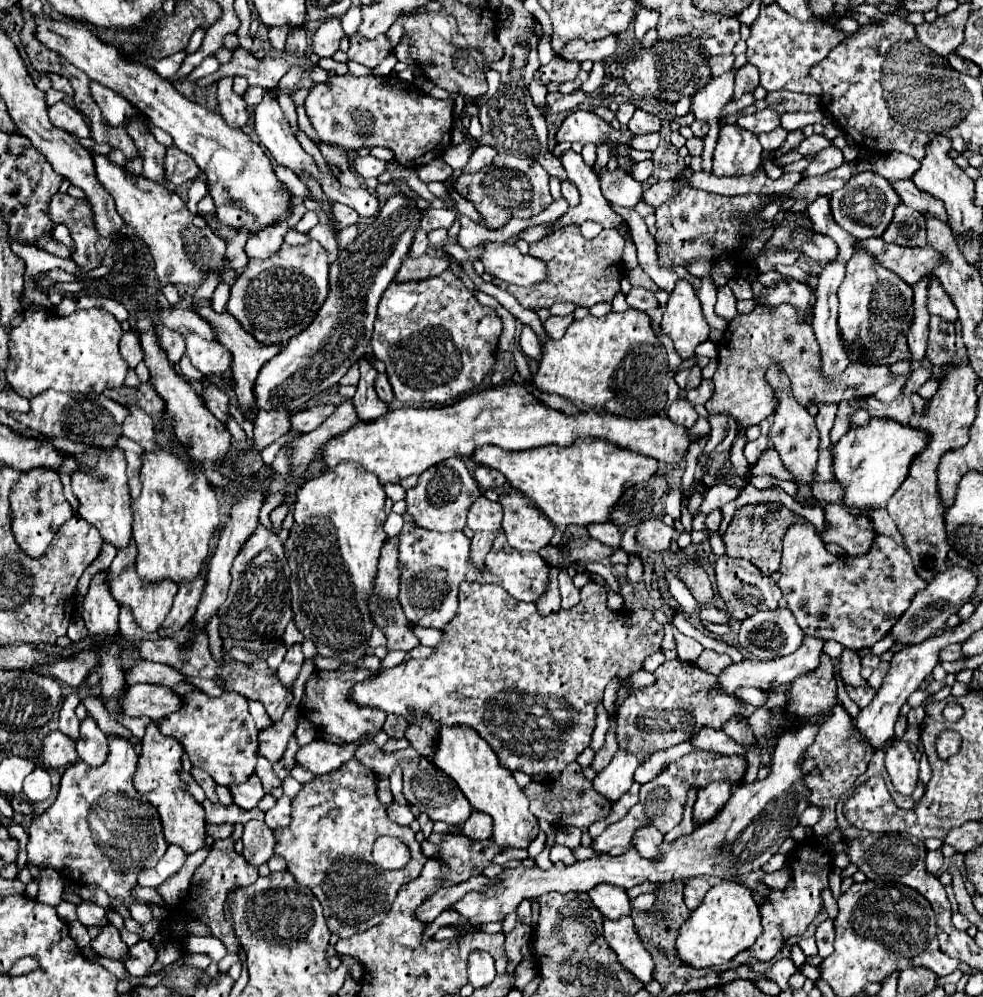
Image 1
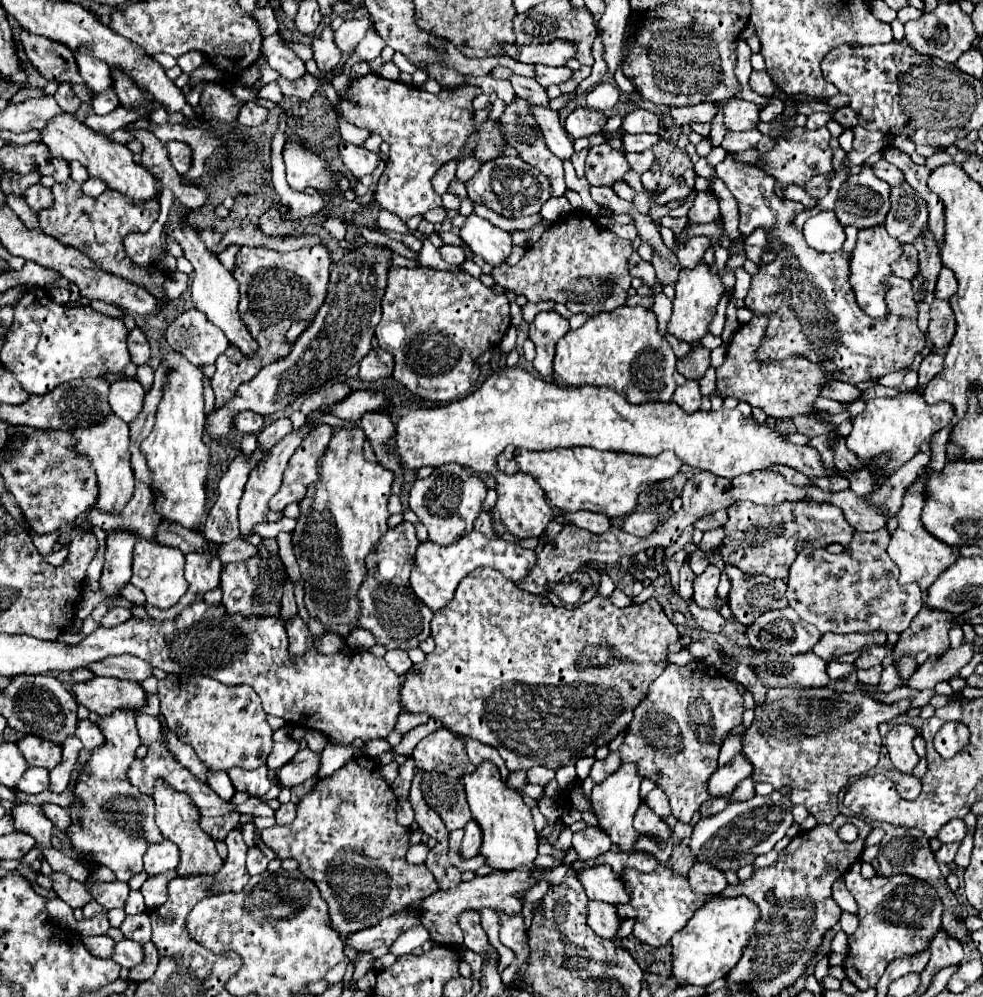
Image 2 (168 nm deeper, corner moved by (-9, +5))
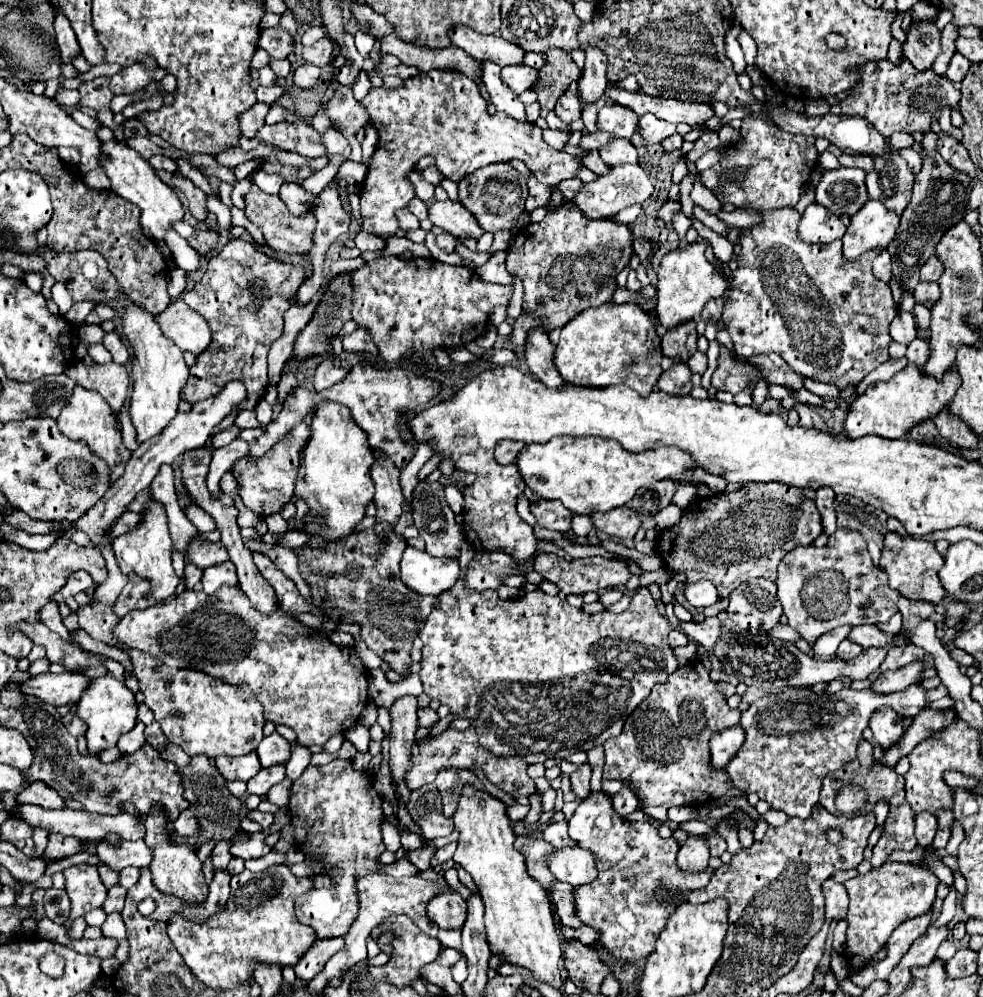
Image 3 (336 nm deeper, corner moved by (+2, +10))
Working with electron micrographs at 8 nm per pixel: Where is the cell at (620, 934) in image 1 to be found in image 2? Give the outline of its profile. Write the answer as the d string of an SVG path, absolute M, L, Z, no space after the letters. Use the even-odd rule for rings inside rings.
M591 902L587 904L587 926L601 938L607 938L615 942L615 946L621 946L621 940L615 938L617 928L619 928L619 916L615 912L615 906L609 906L607 902Z

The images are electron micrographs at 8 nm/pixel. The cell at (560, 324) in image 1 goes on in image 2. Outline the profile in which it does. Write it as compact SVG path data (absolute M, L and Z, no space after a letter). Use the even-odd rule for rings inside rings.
M539 312L535 320L529 324L529 338L535 344L535 360L533 368L549 378L553 376L553 356L559 338L569 332L569 322L557 312Z

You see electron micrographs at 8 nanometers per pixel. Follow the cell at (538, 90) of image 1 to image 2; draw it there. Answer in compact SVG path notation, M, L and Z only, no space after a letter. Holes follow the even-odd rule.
M451 42L445 45L446 56L440 60L442 66L457 70L458 72L469 76L485 76L497 66L509 68L513 74L529 74L533 76L533 66L531 64L517 64L513 58L468 58L461 54Z

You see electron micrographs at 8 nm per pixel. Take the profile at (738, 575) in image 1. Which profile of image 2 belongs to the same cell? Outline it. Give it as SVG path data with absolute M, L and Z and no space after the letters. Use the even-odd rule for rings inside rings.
M725 566L725 570L733 586L729 592L729 608L743 626L751 626L759 614L787 606L787 584L783 580L771 580L767 576L747 578L735 566Z

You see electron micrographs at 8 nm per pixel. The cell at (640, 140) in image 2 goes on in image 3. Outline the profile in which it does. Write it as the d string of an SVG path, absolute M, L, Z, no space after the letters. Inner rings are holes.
M596 131L596 133L586 133L586 135L582 135L580 147L586 149L586 151L592 151L592 149L600 149L600 147L608 145L610 141L612 141L612 135L610 135L610 133Z

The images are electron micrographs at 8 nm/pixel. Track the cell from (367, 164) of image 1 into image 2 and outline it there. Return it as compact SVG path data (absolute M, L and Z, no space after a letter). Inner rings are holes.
M339 142L339 156L341 156L343 164L347 166L347 170L357 178L371 174L375 170L375 166L379 164L379 156L375 152L357 148L349 142Z

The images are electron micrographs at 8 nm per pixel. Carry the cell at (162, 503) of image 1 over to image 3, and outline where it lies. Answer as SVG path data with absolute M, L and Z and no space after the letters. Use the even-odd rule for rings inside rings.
M130 305L126 309L126 315L122 317L122 325L126 339L134 349L134 359L132 359L134 389L130 397L130 419L136 429L136 441L144 443L150 437L160 435L168 427L168 423L176 417L180 395L188 383L190 371L182 359L182 351L176 349L172 341L162 337L154 315L150 315L146 309L138 305Z

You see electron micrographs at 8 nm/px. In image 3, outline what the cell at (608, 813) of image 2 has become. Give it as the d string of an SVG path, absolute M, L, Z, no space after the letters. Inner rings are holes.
M602 791L590 793L580 801L568 827L572 839L576 839L582 849L590 849L596 855L598 867L596 881L584 885L584 889L576 889L576 909L580 909L580 917L584 917L586 925L600 929L598 943L622 961L648 957L660 931L666 927L676 907L684 903L680 897L704 887L714 873L710 869L698 875L680 873L676 865L678 843L672 837L662 839L658 829L648 822L632 822L620 817L612 807L610 796ZM656 889L674 895L674 901L660 903Z

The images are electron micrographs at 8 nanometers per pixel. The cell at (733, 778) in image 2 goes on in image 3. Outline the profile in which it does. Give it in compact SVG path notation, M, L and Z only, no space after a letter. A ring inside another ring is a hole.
M738 725L726 729L724 733L716 733L716 737L712 737L710 743L710 753L712 753L710 765L714 769L724 769L740 751L742 743L744 743L744 731Z

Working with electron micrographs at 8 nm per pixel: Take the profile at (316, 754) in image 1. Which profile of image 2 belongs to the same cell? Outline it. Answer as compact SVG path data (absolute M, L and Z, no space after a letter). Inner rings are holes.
M309 748L299 750L295 754L295 758L291 762L287 762L287 766L277 770L279 786L281 788L293 788L293 786L305 782L307 778L315 776L319 770L319 758L321 758L321 754L311 752Z

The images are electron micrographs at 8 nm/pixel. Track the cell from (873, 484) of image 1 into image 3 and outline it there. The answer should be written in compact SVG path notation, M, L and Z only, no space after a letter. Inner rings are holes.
M908 365L904 371L896 373L888 383L870 385L866 393L850 405L848 417L844 421L844 433L848 439L858 439L864 435L900 439L918 423L936 417L952 401L958 387L960 377L956 377L954 369L950 369L946 377L942 377L942 381L936 381L932 377L924 377L920 373L920 367Z

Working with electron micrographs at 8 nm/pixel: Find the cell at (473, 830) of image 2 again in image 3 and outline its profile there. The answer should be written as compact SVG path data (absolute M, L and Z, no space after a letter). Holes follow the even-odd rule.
M448 843L448 845L444 845L444 847L440 847L440 849L436 851L436 855L432 857L432 867L436 867L436 865L442 865L444 861L448 861L448 859L452 859L452 855L454 855L454 851L456 851L456 843Z

